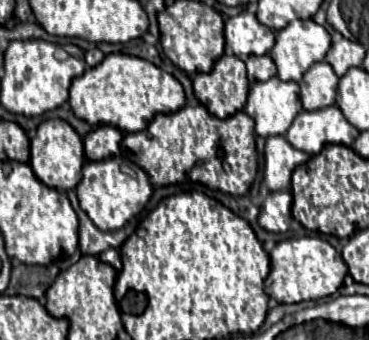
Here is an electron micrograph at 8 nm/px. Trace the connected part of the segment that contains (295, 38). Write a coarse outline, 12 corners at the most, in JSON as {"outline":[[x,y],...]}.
{"outline":[[308,20],[276,32],[280,80],[300,82],[324,60],[330,34]]}

